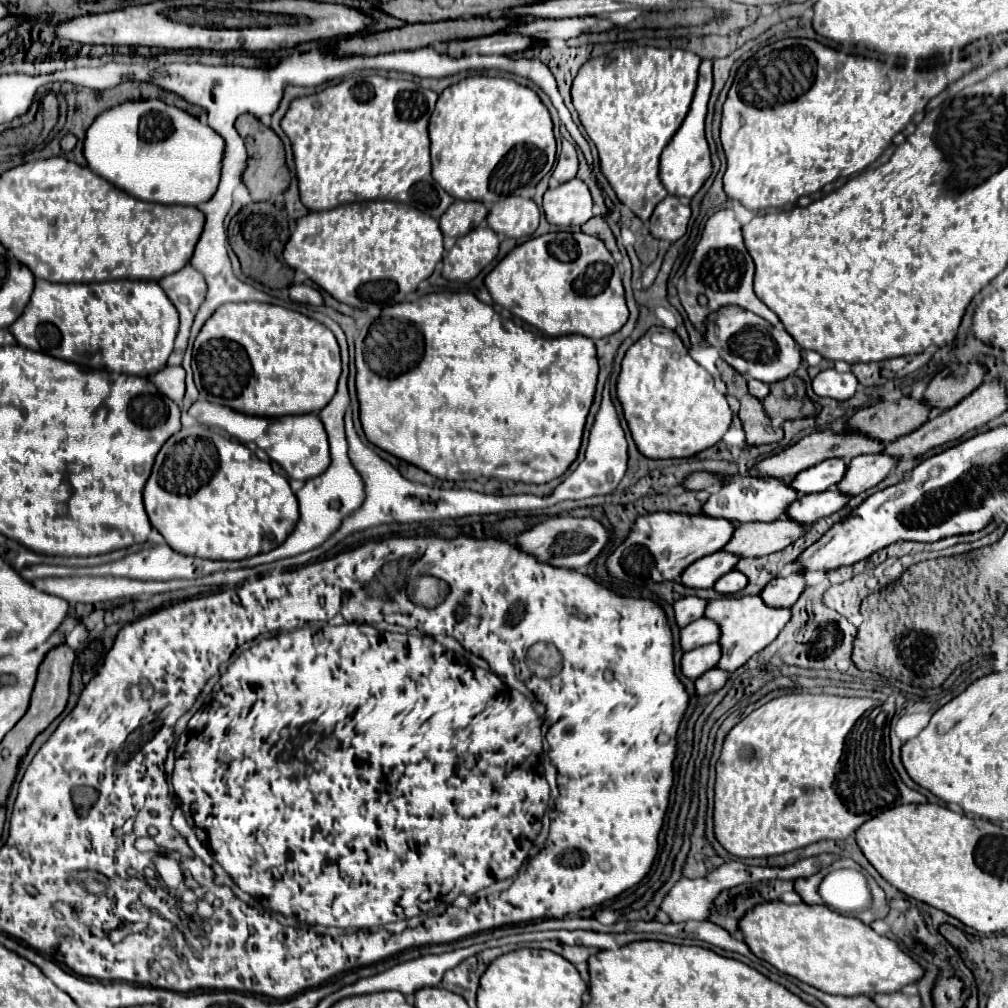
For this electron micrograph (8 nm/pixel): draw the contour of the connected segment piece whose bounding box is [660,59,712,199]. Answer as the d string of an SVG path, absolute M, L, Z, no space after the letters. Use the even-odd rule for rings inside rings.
M704 59L700 64L698 87L696 87L690 111L688 111L684 123L680 125L680 129L676 131L676 135L672 137L672 141L664 147L664 151L660 155L660 179L670 195L692 199L700 191L704 181L712 175L710 149L708 149L708 143L704 137L704 117L706 117L706 105L710 99L710 91L712 91L712 61Z

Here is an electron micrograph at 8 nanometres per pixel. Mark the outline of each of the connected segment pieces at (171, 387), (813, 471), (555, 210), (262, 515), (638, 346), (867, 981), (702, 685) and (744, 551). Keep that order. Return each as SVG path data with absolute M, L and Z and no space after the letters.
M166 365L164 369L160 369L156 375L154 375L154 385L158 387L160 393L164 393L166 397L170 397L172 401L176 403L182 403L184 399L184 377L186 377L186 371L184 367L172 367L172 365Z
M826 459L818 463L816 467L810 467L808 471L802 471L796 475L796 479L790 483L798 493L820 493L828 487L836 487L840 479L844 477L844 471L848 465L844 459Z
M580 179L548 189L544 195L546 221L552 225L582 225L592 217L592 197Z
M202 427L182 429L164 443L144 487L144 505L150 523L174 551L180 551L182 555L200 555L202 559L240 561L268 553L280 547L298 523L298 501L288 479L274 473L268 461L258 459L240 441Z
M652 327L626 353L618 377L618 399L636 447L650 459L692 457L716 445L730 427L732 411L714 387L712 375L698 365L676 333Z
M782 901L762 903L742 917L740 929L744 931L746 945L756 957L772 963L778 971L832 995L896 993L902 987L920 981L926 973L926 969L918 965L910 955L906 955L896 941L878 935L870 925L864 925L860 919L840 915L838 911L832 911L826 905L786 905Z
M710 669L710 671L706 671L702 677L696 679L696 693L698 693L698 695L714 693L714 691L722 689L726 681L728 681L728 673L726 673L726 671Z
M788 515L772 523L740 523L724 549L740 557L762 557L782 551L804 533L806 527Z

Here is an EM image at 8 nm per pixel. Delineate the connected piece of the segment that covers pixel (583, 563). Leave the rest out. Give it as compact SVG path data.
M552 517L544 523L538 523L536 527L524 531L518 535L516 545L536 555L542 563L550 563L554 567L566 567L566 569L586 569L590 561L594 561L610 543L610 531L596 519L576 519L576 517Z

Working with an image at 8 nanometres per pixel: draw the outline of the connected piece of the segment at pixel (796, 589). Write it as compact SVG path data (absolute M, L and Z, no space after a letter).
M794 571L788 577L772 579L768 587L764 587L760 597L770 607L792 607L804 589L806 589L804 575L800 575L800 571Z

